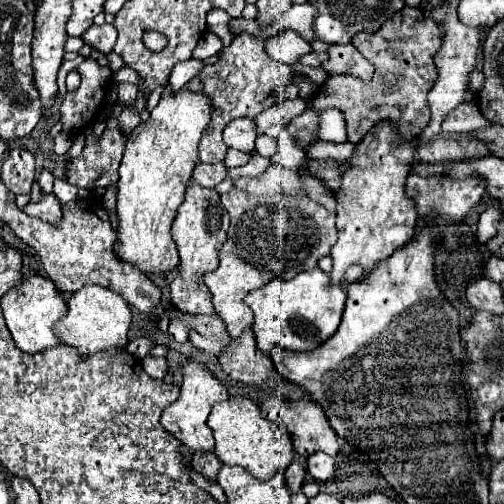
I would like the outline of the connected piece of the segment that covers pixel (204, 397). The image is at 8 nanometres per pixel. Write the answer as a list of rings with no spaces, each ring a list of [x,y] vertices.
[[[188,356],[186,360],[182,360],[180,368],[182,368],[180,398],[164,410],[162,426],[166,430],[170,430],[178,440],[182,440],[182,444],[188,446],[192,452],[194,450],[212,450],[216,442],[214,442],[214,432],[208,426],[208,416],[216,402],[222,402],[230,396],[228,388],[206,368],[206,364],[198,362],[194,356]]]

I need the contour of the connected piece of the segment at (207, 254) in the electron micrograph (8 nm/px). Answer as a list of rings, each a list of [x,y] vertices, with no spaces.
[[[192,180],[186,190],[186,200],[180,206],[172,224],[172,238],[180,254],[180,274],[170,284],[170,290],[172,290],[172,302],[176,304],[178,310],[190,314],[218,316],[218,312],[212,306],[212,294],[204,284],[204,274],[218,268],[218,252],[226,242],[228,226],[230,226],[230,216],[228,210],[222,208],[218,190],[204,188]]]

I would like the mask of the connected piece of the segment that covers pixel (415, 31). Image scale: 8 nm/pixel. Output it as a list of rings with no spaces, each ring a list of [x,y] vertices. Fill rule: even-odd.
[[[406,4],[392,18],[388,18],[378,32],[360,32],[352,38],[352,44],[374,66],[372,80],[364,82],[362,78],[346,74],[330,76],[320,86],[310,106],[286,126],[286,132],[294,142],[298,142],[298,134],[302,130],[308,130],[318,138],[320,112],[336,108],[344,114],[348,142],[356,144],[362,134],[366,134],[380,120],[392,120],[392,124],[404,134],[406,140],[416,140],[416,136],[426,128],[426,122],[430,120],[426,94],[430,86],[434,86],[434,78],[438,76],[432,60],[434,52],[440,46],[438,28],[434,26],[434,22],[430,22],[430,18],[424,18],[420,8]]]

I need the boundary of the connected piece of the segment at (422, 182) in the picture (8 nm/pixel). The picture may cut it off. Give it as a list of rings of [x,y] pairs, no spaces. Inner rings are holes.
[[[410,172],[406,180],[406,194],[416,202],[418,214],[426,216],[430,212],[438,212],[440,216],[450,216],[452,220],[462,220],[472,206],[476,206],[486,190],[486,180],[478,174],[472,174],[464,180],[458,180],[450,174],[432,174],[432,176],[418,176],[416,172]]]

